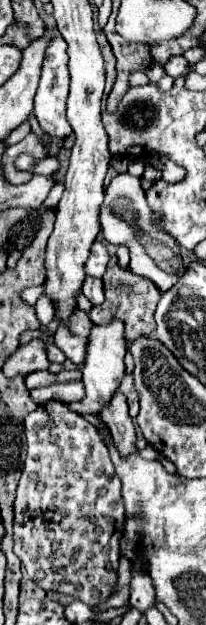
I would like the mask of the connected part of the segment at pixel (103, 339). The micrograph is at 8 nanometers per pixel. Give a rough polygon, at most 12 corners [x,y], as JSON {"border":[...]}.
{"border":[[124,322],[92,326],[82,364],[86,398],[94,416],[124,378]]}

